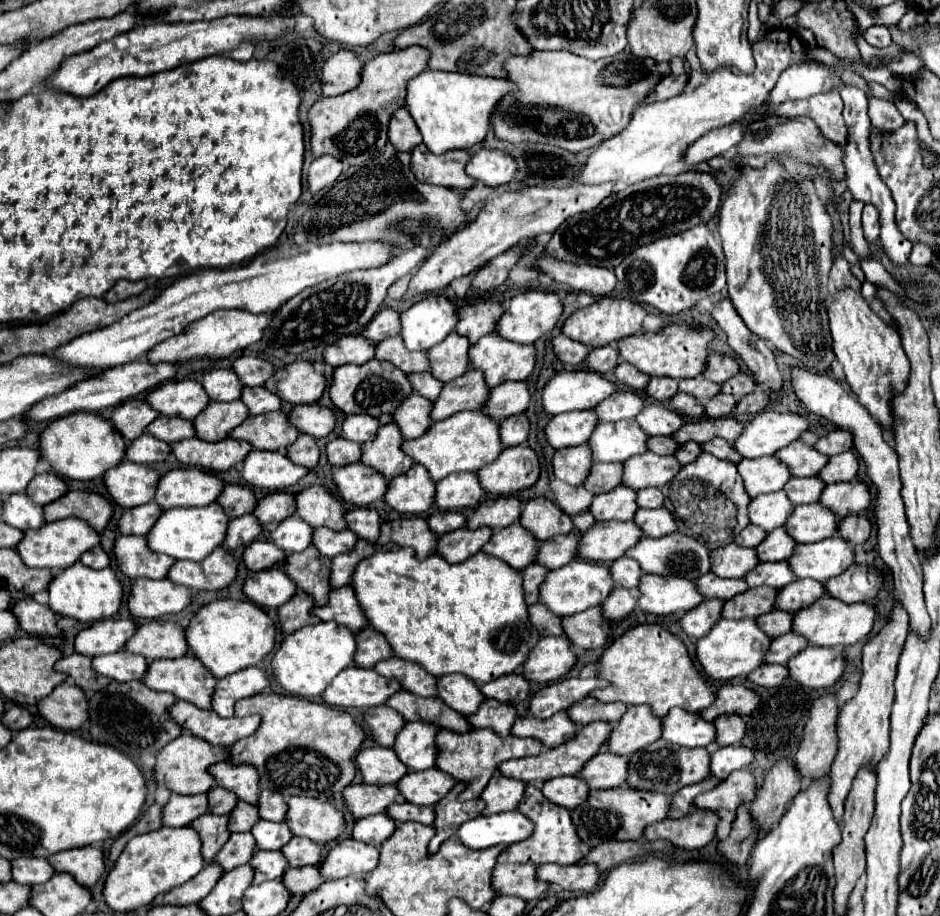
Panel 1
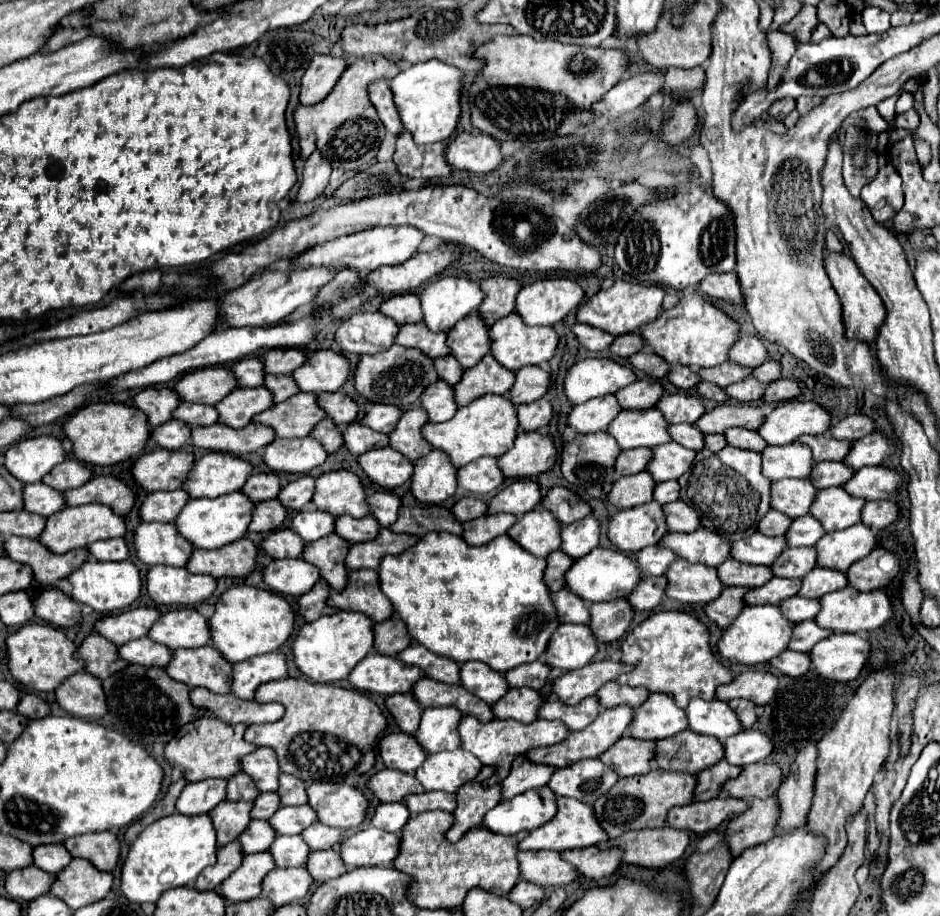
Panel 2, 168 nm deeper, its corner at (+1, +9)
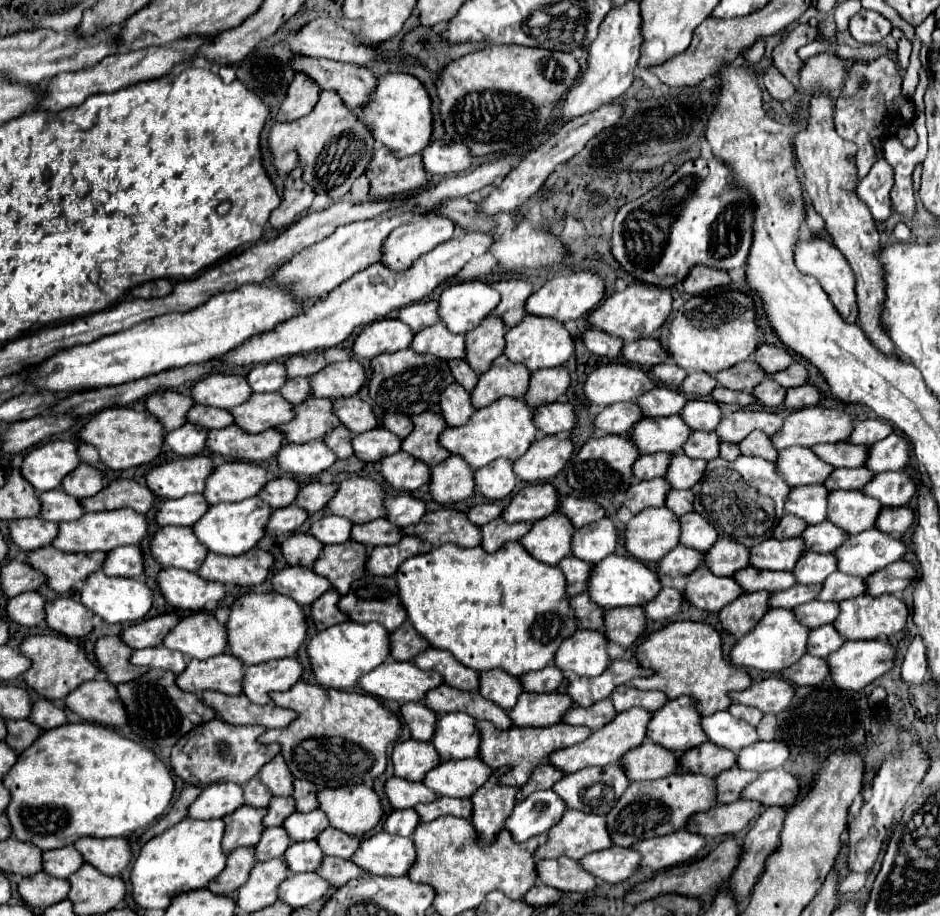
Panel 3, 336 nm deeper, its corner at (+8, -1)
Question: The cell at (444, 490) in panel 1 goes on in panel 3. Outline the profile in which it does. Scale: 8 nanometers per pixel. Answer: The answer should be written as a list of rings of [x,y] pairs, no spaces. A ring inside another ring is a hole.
[[[498,458],[488,466],[474,472],[474,488],[488,500],[506,498],[516,486],[516,476],[512,472],[512,462]]]

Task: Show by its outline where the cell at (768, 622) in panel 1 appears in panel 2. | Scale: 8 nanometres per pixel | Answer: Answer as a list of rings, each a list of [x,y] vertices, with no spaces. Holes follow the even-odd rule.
[[[793,596],[789,600],[783,600],[779,604],[779,608],[781,608],[781,612],[785,612],[785,616],[789,616],[789,620],[793,620],[797,624],[797,622],[813,620],[821,612],[821,602],[811,600],[811,598]]]

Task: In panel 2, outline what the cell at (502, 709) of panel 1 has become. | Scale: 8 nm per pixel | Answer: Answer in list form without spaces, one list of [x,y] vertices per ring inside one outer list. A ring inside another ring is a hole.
[[[523,686],[523,688],[511,688],[507,696],[503,696],[497,704],[493,704],[493,712],[495,718],[501,720],[513,718],[517,722],[529,724],[537,720],[537,710],[541,708],[541,704],[543,704],[543,694],[539,690]]]

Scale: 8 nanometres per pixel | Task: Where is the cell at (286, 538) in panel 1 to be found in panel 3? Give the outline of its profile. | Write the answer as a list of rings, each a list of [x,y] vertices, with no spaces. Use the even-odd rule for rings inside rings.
[[[324,516],[310,526],[308,534],[322,544],[342,544],[350,540],[350,528],[352,528],[352,522],[346,518]]]

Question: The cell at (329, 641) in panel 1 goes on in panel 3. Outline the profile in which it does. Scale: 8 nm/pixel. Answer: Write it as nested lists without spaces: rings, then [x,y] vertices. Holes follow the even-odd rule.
[[[346,620],[342,624],[334,624],[326,630],[320,630],[316,636],[312,636],[306,646],[306,652],[310,658],[312,674],[322,688],[348,690],[356,686],[360,676],[380,666],[390,656],[388,630],[384,630],[378,622],[358,624],[358,622]]]

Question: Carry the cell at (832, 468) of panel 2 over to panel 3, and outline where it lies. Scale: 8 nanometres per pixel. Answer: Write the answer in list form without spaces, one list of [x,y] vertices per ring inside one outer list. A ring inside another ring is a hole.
[[[864,466],[860,468],[836,468],[830,478],[824,482],[826,490],[860,490],[866,482],[870,482],[874,474],[866,470]]]

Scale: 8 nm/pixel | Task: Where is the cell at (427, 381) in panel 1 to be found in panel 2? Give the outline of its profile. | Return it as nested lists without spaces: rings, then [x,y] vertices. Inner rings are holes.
[[[441,356],[435,360],[435,364],[437,364],[437,372],[441,372],[441,378],[453,386],[461,380],[465,372],[463,366],[455,360],[455,356]]]

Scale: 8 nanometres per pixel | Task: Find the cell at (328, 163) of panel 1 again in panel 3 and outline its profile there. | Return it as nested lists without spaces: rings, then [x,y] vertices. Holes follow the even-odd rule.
[[[296,166],[288,176],[286,176],[286,184],[284,184],[284,196],[280,206],[272,212],[270,216],[270,224],[274,228],[284,228],[288,224],[292,224],[304,210],[310,208],[314,198],[314,188],[306,186],[306,182],[302,180],[302,168]]]

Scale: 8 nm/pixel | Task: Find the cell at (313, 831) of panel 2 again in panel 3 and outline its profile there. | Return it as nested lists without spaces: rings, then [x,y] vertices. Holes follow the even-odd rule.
[[[326,828],[316,838],[316,842],[326,856],[338,856],[338,858],[350,858],[356,852],[356,848],[360,846],[358,838],[354,838],[350,834],[344,834],[336,828]]]

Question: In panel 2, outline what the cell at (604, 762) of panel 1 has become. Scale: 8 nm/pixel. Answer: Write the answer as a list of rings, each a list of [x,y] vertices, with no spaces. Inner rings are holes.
[[[623,736],[613,748],[609,748],[599,758],[609,764],[619,776],[637,776],[649,772],[649,762],[655,756],[655,742],[639,740],[633,736]]]

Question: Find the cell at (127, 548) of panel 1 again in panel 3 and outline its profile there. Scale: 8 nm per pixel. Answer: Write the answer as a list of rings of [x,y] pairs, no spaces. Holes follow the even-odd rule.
[[[190,526],[160,528],[150,540],[150,552],[162,568],[182,568],[188,572],[196,572],[208,554]]]

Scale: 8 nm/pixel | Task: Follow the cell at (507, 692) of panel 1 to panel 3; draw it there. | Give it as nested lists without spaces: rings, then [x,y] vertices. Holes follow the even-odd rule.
[[[546,666],[546,670],[522,674],[518,680],[526,692],[554,692],[562,682],[562,672],[556,666]]]

